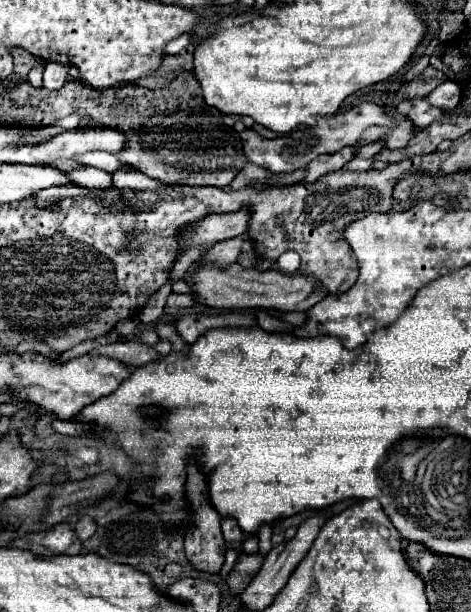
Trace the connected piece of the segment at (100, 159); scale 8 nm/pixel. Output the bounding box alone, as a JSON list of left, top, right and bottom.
[73,152,129,172]

